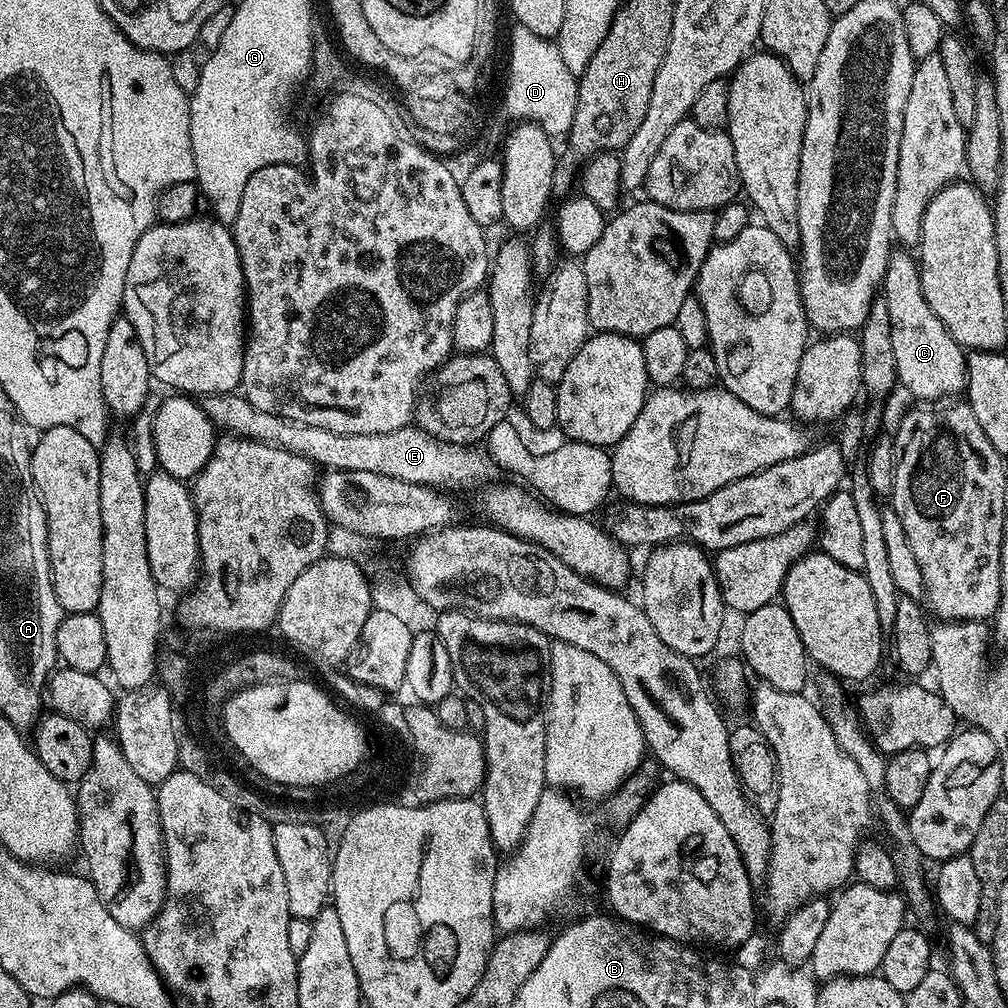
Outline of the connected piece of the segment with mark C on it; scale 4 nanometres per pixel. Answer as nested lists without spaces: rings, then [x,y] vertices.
[[[896,250],[893,251],[892,257],[888,260],[888,265],[886,266],[886,274],[884,275],[884,283],[882,285],[882,298],[890,306],[890,335],[894,341],[894,359],[898,362],[896,367],[896,378],[899,387],[905,388],[912,396],[917,396],[917,401],[920,402],[940,402],[943,396],[952,396],[948,398],[956,398],[956,396],[965,391],[968,386],[968,357],[966,355],[965,349],[961,348],[960,343],[956,341],[955,338],[946,330],[946,326],[942,326],[942,322],[938,318],[938,314],[934,314],[934,310],[930,310],[930,302],[926,302],[926,294],[922,294],[922,278],[920,277],[920,266],[915,255],[912,256],[908,250]]]

